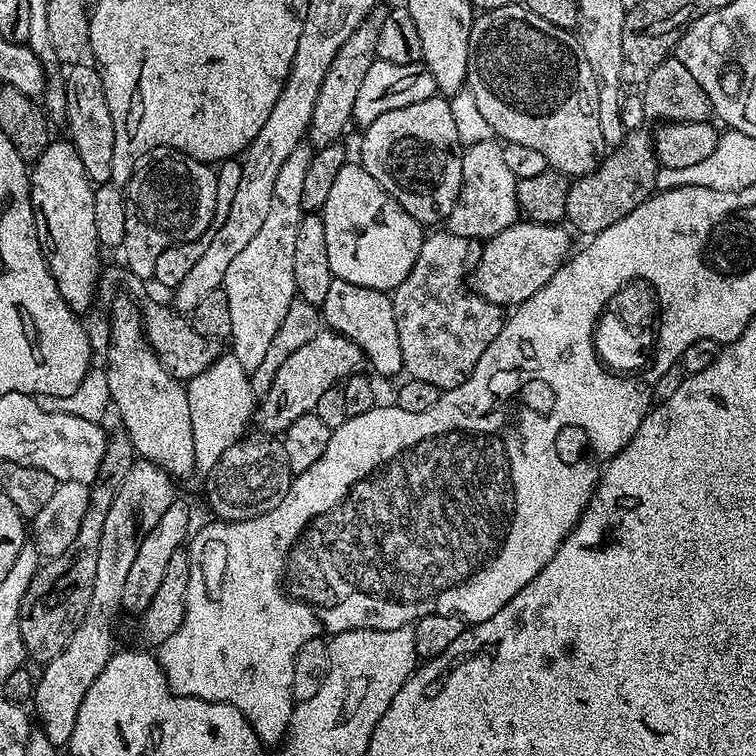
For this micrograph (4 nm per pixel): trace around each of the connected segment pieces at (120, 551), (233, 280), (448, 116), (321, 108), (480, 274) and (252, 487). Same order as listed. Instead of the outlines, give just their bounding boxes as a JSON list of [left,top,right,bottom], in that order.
[[34,459,174,745],[222,142,313,374],[358,94,462,226],[310,14,384,148],[470,222,573,306],[207,434,294,520]]

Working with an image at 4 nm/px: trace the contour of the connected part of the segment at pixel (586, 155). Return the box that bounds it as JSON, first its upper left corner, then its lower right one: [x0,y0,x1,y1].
[467,2,606,178]

